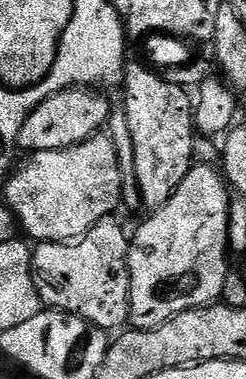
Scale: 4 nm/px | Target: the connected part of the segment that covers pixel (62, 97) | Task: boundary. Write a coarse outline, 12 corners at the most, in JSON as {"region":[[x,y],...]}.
{"region":[[92,88],[50,96],[16,141],[61,150],[103,131],[108,102]]}

